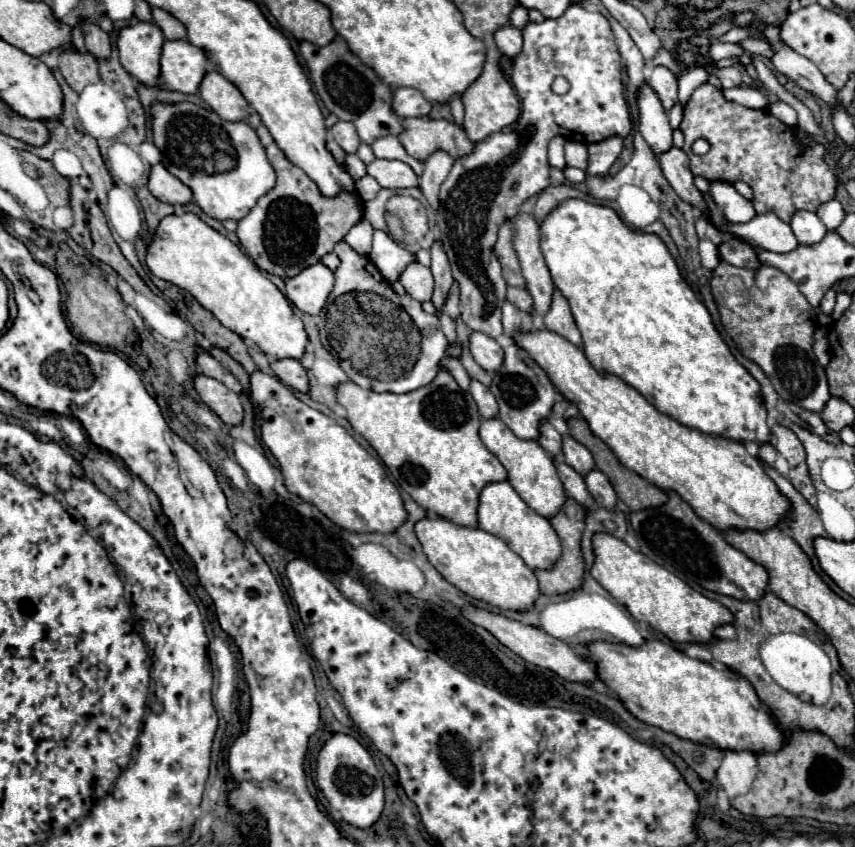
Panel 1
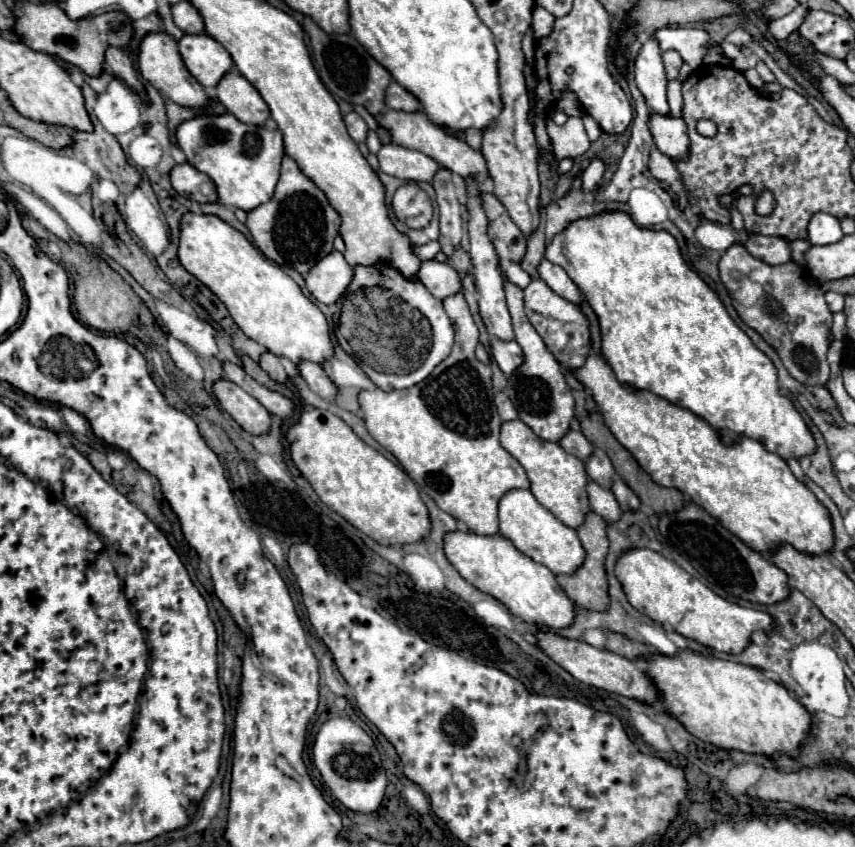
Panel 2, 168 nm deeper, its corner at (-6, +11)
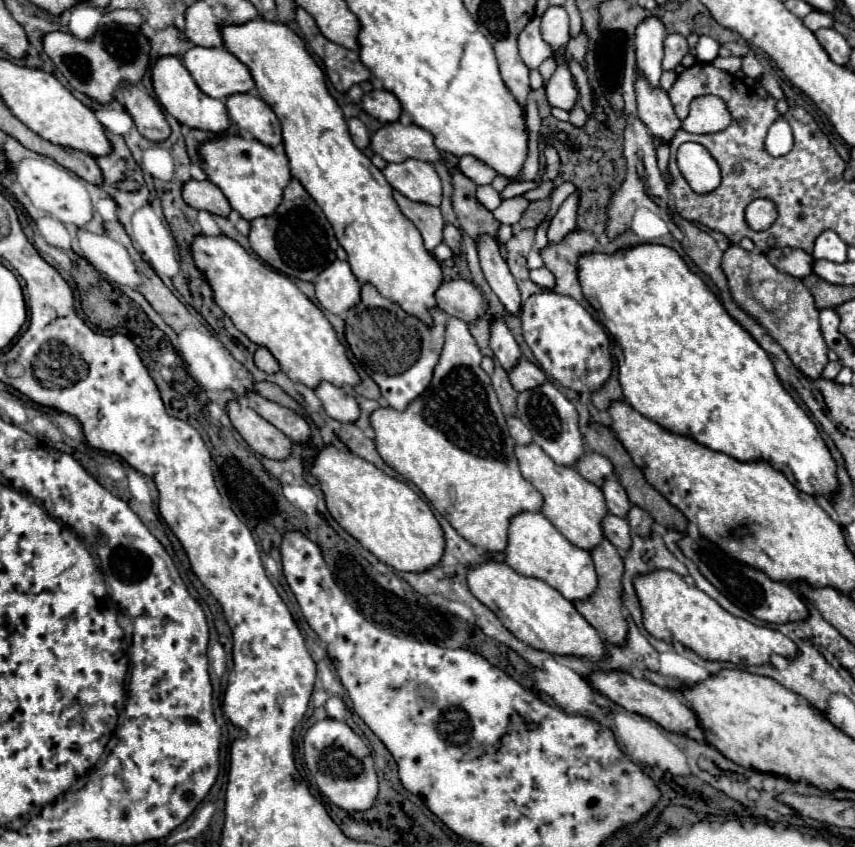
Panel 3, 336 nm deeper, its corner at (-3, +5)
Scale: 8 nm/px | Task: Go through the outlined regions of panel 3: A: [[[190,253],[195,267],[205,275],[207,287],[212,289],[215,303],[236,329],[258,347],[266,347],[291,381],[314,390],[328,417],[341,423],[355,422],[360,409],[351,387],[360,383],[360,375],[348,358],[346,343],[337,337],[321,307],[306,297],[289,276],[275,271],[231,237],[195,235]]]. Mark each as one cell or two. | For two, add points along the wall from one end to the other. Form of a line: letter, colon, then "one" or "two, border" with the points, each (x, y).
A: two, border (350, 388), (348, 386), (341, 387), (332, 382), (322, 380), (314, 389)

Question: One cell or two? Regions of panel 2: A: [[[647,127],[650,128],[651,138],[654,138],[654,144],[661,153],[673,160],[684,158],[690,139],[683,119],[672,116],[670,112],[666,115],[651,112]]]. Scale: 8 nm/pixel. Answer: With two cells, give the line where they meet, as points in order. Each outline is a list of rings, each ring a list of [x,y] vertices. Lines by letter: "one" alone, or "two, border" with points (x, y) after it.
A: one

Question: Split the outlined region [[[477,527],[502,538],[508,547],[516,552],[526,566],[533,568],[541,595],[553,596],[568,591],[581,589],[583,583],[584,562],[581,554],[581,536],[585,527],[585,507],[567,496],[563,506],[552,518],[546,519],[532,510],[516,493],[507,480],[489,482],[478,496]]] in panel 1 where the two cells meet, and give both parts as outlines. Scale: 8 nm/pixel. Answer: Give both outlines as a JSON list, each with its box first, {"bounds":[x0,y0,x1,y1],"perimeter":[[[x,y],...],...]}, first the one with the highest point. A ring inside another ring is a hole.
[{"bounds":[477,480,562,568],"perimeter":[[[507,480],[489,482],[482,488],[478,496],[477,527],[502,538],[529,568],[552,568],[562,553],[560,538],[549,519],[532,510]]]},{"bounds":[533,496,585,596],"perimeter":[[[567,496],[563,506],[555,516],[549,518],[550,525],[557,532],[562,547],[560,557],[556,559],[552,568],[533,569],[536,575],[541,595],[553,596],[568,591],[581,589],[583,583],[584,562],[581,554],[581,536],[585,527],[585,507]]]}]

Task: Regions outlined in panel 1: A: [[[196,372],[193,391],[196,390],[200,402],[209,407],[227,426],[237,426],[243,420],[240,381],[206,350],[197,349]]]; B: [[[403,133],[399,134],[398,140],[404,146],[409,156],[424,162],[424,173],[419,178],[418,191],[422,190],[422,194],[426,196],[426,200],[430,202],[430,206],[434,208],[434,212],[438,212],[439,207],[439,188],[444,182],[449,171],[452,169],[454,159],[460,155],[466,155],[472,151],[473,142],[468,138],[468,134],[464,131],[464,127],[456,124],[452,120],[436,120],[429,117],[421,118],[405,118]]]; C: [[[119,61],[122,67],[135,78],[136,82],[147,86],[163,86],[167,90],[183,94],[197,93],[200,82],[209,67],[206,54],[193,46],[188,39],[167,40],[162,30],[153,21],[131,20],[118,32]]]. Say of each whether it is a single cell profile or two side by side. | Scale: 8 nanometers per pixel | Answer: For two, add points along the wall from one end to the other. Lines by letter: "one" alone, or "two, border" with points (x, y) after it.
A: two, border (196, 372), (204, 373), (221, 381), (239, 395)
B: two, border (455, 158), (448, 151), (437, 148), (423, 161)
C: two, border (165, 39), (160, 47), (159, 56), (158, 80), (160, 85)

